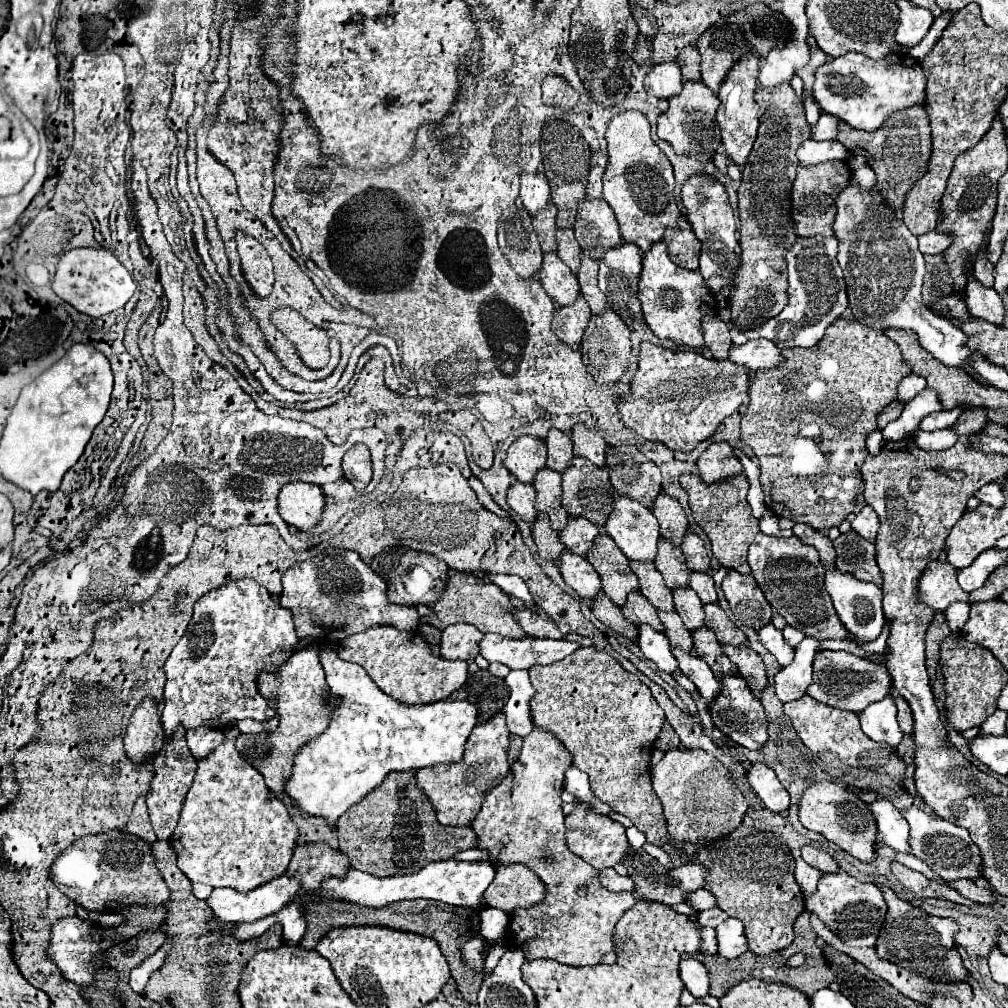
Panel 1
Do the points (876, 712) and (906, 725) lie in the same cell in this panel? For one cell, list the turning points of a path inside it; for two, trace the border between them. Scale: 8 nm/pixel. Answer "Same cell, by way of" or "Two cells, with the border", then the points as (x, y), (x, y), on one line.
Two cells, with the border (893, 696), (897, 708), (897, 721), (900, 725), (900, 728), (902, 728), (902, 730), (905, 733)

